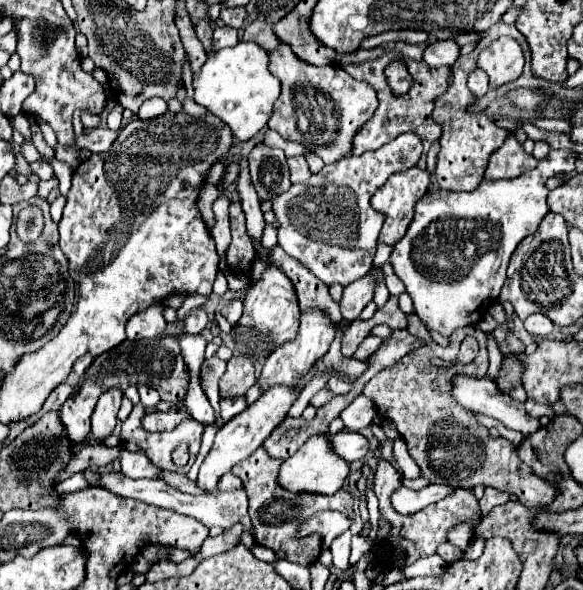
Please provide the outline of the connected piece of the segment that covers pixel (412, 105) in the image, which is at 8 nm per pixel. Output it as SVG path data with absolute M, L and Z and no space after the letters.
M385 51L377 59L369 59L369 61L363 61L363 63L347 63L347 65L341 65L357 81L365 81L371 87L375 87L377 99L379 99L379 107L375 109L373 117L361 129L357 129L357 137L353 137L353 155L361 155L365 151L375 151L375 149L383 147L385 143L393 141L395 137L399 137L401 133L415 133L423 141L429 141L429 143L435 143L441 137L441 125L433 119L433 105L435 105L435 99L441 93L445 93L445 89L447 89L447 77L449 77L449 71L451 69L449 67L429 67L423 61L405 59L407 69L409 69L409 73L415 79L415 85L411 87L411 91L407 95L393 97L391 95L391 89L387 87L383 69L395 57L401 57L401 53L399 51Z

